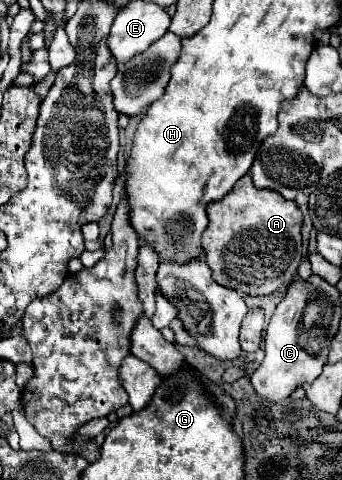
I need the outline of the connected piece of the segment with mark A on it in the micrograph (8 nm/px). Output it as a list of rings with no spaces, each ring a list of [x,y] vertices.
[[[247,173],[219,201],[207,205],[209,225],[203,233],[203,251],[213,279],[243,297],[269,295],[289,285],[303,259],[301,223],[303,215],[295,201],[287,201],[273,189],[257,189]]]

